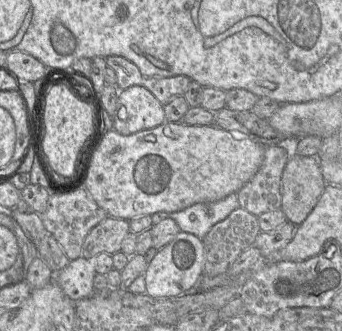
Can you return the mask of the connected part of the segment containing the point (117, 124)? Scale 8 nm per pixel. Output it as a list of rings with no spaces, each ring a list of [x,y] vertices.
[[[143,86],[124,89],[113,116],[113,129],[121,135],[152,129],[166,122],[164,105]]]

